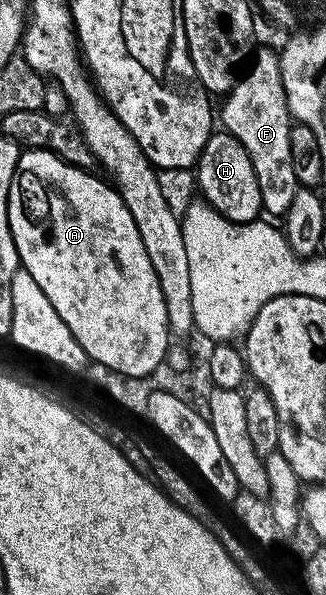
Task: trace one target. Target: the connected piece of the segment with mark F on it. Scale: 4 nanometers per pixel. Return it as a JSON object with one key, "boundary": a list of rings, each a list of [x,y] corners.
{"boundary":[[[274,50],[264,51],[249,69],[248,75],[241,74],[232,90],[223,96],[224,108],[219,108],[218,119],[223,130],[239,141],[242,149],[250,153],[254,173],[258,177],[258,189],[262,193],[264,211],[267,214],[283,217],[288,214],[290,205],[294,205],[294,193],[298,184],[294,177],[292,160],[292,142],[290,133],[294,120],[288,110],[284,82],[280,72],[280,56]]]}

